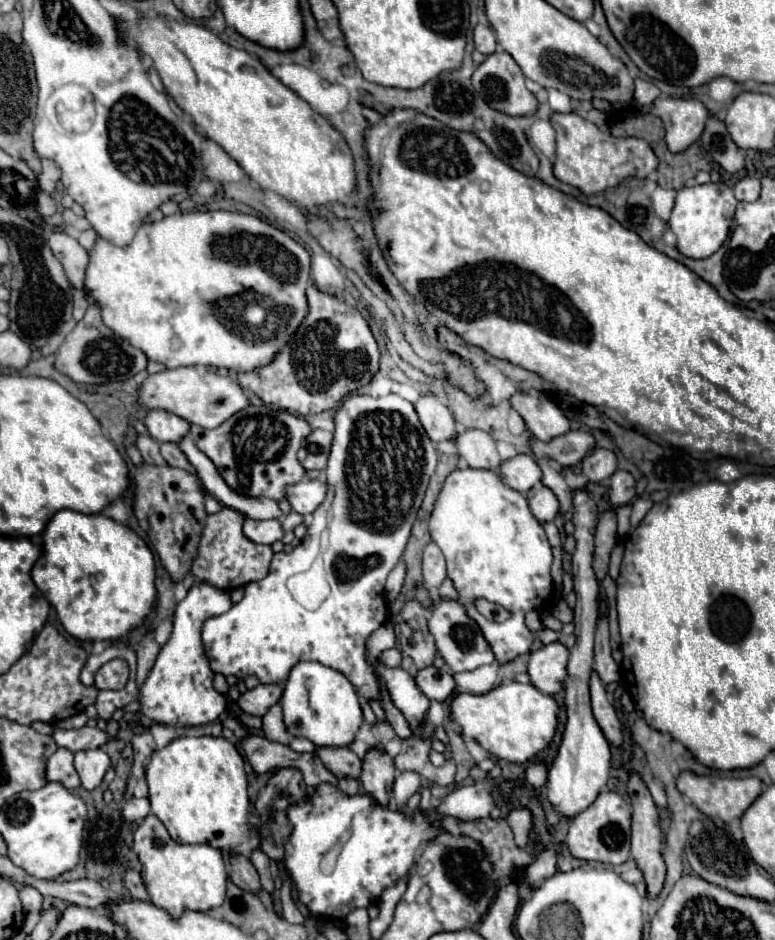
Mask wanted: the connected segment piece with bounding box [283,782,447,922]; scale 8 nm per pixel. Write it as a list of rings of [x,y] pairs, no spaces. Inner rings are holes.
[[[323,782],[319,786],[315,786],[315,790],[309,794],[309,798],[301,804],[291,804],[285,810],[287,818],[293,824],[293,832],[291,836],[285,840],[285,866],[287,872],[291,874],[291,880],[297,888],[299,894],[299,902],[303,902],[309,908],[309,914],[313,918],[325,918],[325,920],[345,920],[345,916],[351,910],[357,908],[367,908],[371,904],[377,904],[383,890],[395,886],[395,882],[403,876],[409,874],[411,866],[415,864],[415,856],[419,850],[421,842],[431,842],[435,840],[439,834],[447,832],[443,826],[437,826],[431,820],[431,814],[425,810],[415,810],[411,814],[403,812],[403,810],[391,810],[387,806],[381,806],[375,802],[375,798],[371,794],[353,794],[347,796],[339,786],[333,786],[329,782]],[[349,832],[347,842],[341,846],[339,858],[337,858],[337,866],[335,870],[327,876],[321,872],[319,864],[321,858],[341,842],[343,834]]]

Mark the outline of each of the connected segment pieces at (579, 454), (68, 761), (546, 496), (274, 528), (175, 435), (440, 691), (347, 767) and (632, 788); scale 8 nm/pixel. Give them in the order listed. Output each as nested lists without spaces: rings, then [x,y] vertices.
[[[571,430],[549,442],[531,438],[529,446],[537,458],[551,458],[561,466],[575,466],[593,450],[593,436],[589,432]]]
[[[57,748],[57,752],[47,760],[47,780],[61,782],[69,790],[77,790],[81,786],[79,774],[73,766],[73,752],[67,748]]]
[[[537,482],[537,484],[525,494],[525,498],[527,498],[527,504],[529,504],[533,516],[535,516],[539,522],[551,522],[551,520],[555,520],[557,510],[559,510],[559,502],[557,502],[555,494],[553,494],[547,486],[543,486],[541,482]]]
[[[245,518],[243,522],[243,534],[255,542],[255,544],[273,544],[283,538],[283,528],[281,524],[273,520],[253,520]]]
[[[149,410],[145,416],[145,428],[157,442],[179,442],[179,438],[189,432],[189,422],[165,410]]]
[[[425,666],[425,668],[417,670],[413,680],[429,700],[443,702],[443,700],[451,698],[451,694],[455,692],[455,682],[451,678],[451,672],[445,668],[439,670],[435,666]]]
[[[325,746],[325,748],[317,748],[315,754],[339,778],[341,776],[359,778],[361,758],[357,758],[357,754],[353,754],[349,746],[339,746],[339,748],[337,746]]]
[[[631,772],[627,792],[633,804],[633,832],[631,832],[631,856],[635,858],[637,866],[643,870],[645,882],[647,882],[647,892],[649,896],[657,896],[663,888],[665,880],[665,862],[661,858],[661,848],[663,848],[663,836],[659,830],[659,810],[651,798],[651,792],[643,778],[637,772]]]

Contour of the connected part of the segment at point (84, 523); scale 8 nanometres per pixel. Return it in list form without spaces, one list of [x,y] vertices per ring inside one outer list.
[[[59,510],[45,526],[43,552],[33,564],[31,576],[43,596],[55,606],[63,628],[77,640],[119,640],[143,618],[155,604],[155,562],[149,546],[125,524],[103,514],[81,514]]]

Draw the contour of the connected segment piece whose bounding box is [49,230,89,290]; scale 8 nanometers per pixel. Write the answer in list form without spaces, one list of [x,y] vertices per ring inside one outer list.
[[[59,230],[49,234],[49,246],[55,258],[63,264],[63,270],[69,282],[83,290],[83,274],[89,262],[87,250],[73,236],[69,236],[67,232],[59,232]]]

